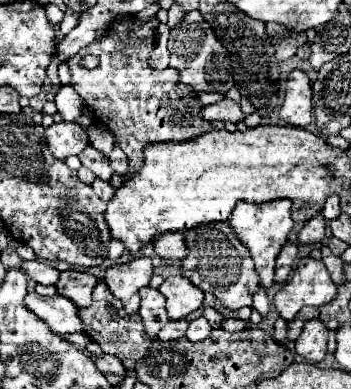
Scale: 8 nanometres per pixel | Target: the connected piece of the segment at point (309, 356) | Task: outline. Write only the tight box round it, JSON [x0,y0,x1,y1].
[295,318,329,364]

